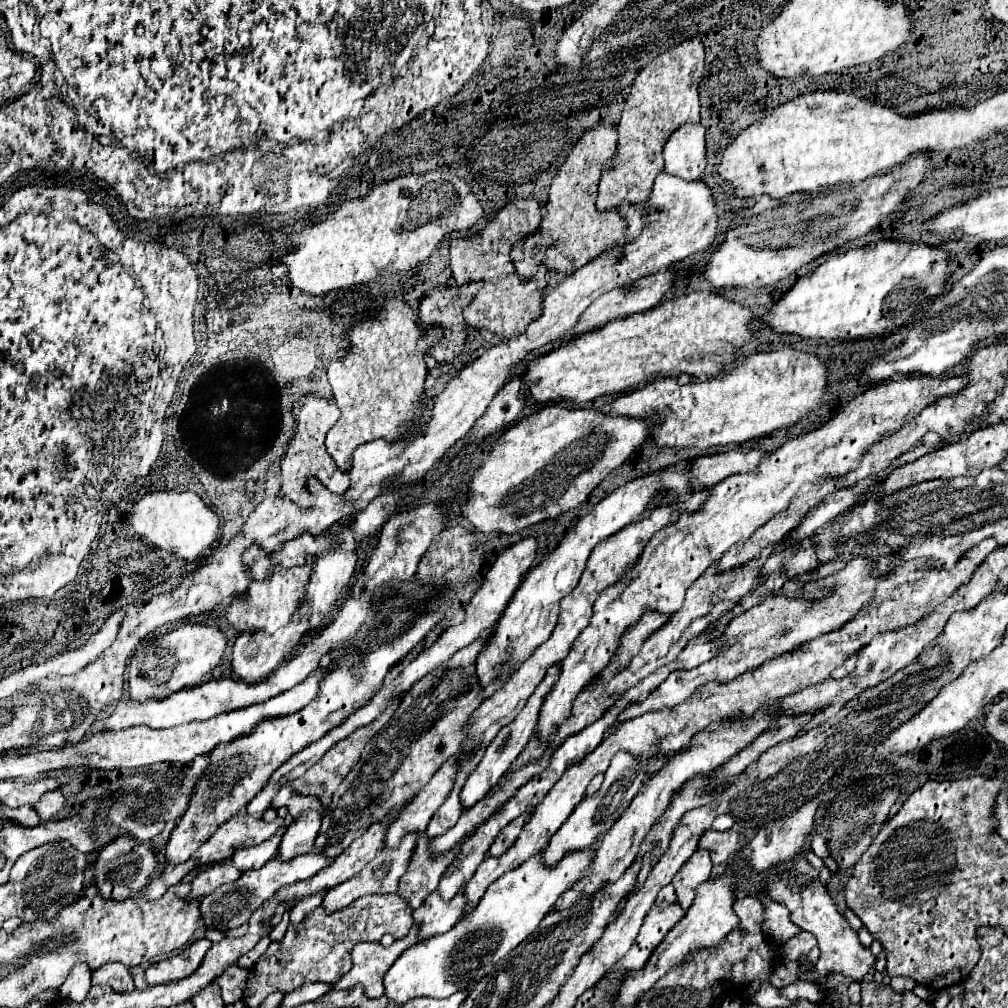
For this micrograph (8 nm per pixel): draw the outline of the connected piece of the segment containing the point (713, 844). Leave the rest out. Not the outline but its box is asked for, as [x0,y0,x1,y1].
[699,829,739,865]

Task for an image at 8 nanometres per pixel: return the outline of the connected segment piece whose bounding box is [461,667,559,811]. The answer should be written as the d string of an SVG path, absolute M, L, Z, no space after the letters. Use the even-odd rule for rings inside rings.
M551 667L543 681L537 685L535 693L527 699L527 705L523 707L523 711L519 713L519 717L515 717L515 721L511 721L511 725L507 725L507 729L501 729L499 731L499 737L495 737L495 741L491 741L491 745L487 747L485 755L483 755L483 761L479 761L475 773L471 773L471 777L465 781L463 785L463 793L461 793L461 811L465 809L471 809L475 803L479 803L499 781L501 777L505 775L505 771L511 767L511 763L519 757L519 753L527 747L527 741L535 729L535 723L537 723L537 713L541 709L541 703L543 703L543 697L547 695L547 691L551 691L551 687L555 685L557 681L557 675L559 675L559 667Z

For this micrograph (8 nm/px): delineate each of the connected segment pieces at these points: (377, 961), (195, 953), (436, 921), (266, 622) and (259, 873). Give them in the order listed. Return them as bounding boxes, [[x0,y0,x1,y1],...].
[[333,927,417,999],[145,939,211,985],[413,889,463,941],[225,565,311,635],[199,853,325,931]]

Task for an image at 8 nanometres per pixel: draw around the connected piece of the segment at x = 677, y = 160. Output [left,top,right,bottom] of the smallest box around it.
[663,123,707,181]

